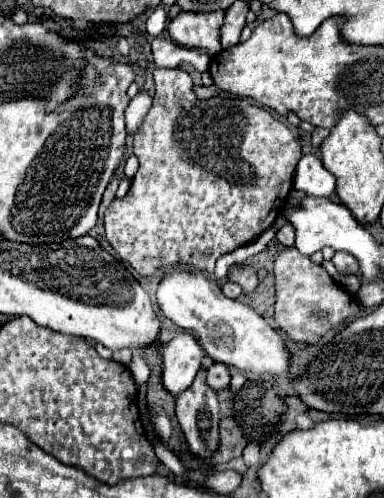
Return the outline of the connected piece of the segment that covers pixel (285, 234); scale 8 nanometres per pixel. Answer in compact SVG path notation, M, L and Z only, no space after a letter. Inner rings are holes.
M285 224L283 228L277 230L277 236L275 238L277 238L277 242L281 246L293 246L293 242L295 242L295 230L289 224Z

